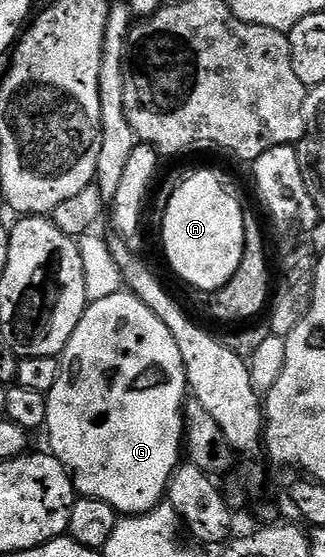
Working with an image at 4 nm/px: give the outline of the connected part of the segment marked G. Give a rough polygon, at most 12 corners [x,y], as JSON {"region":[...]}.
{"region":[[130,292],[88,305],[50,453],[123,516],[179,466],[185,364]]}

